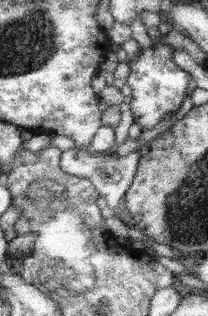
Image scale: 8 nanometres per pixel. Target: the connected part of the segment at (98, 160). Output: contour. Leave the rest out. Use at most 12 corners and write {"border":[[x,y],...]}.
{"border":[[148,143],[122,157],[72,148],[60,165],[117,211]]}

